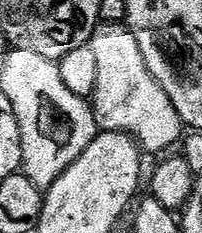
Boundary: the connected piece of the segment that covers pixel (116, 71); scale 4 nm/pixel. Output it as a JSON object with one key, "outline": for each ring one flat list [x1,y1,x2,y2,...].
{"outline":[[102,23,102,24,99,24,99,27,98,27,98,29,97,29,97,31,96,31,96,32,95,32,95,33,94,33,94,37,93,37,93,39,91,39,91,40,90,40,90,44,89,44,89,46,88,46,88,47,89,47,89,49,90,49,90,50,91,50,91,51,92,51,92,55,96,55,96,71,97,71,97,72,98,72,98,74,97,74,97,75,96,75,96,87,95,87,95,88,94,88,94,96,93,96,93,98,92,98,92,108,93,108,93,110,94,110,94,123,95,123,95,125,97,125,97,126,98,126,98,128,99,128,99,130,101,130,101,132,103,132,103,133,126,133,126,134,127,134,127,135,128,135,128,136,130,136,130,137,132,137,132,138,134,138,134,140,135,140,135,141,137,141,137,143,138,143,138,148,139,148,139,149,141,149,141,150,142,150,142,152,143,152,143,154,146,154,146,155,150,155,150,153,162,153,162,152,163,152,163,153,162,153,162,154,165,154,165,153,166,153,166,152,167,152,167,151,170,151,170,150,166,150,166,151,165,151,165,149,170,149,170,148,172,148,172,147,173,147,173,145,174,145,174,144,175,144,175,145,174,145,174,148,175,148,175,146,177,146,177,145,178,145,178,144,179,144,179,142,181,142,181,141,182,141,182,140,183,140,183,137,184,137,184,126,183,126,183,124,182,124,182,120,181,120,181,119,180,119,180,115,179,115,179,114,178,114,178,112,177,112,177,111,176,111,176,107,172,107,172,103,171,103,171,102,170,102,170,100,169,100,169,99,168,99,168,95,164,95,164,91,163,91,163,90,162,90,162,88,161,88,161,87,160,87,160,83,156,83,156,79,152,79,152,75,151,75,151,74,150,74,150,72,149,72,149,71,148,71,148,67,144,67,144,59,143,59,143,56,142,56,142,55,140,55,140,45,139,45,139,44,138,44,138,43,136,43,136,35,135,35,135,34,134,34,134,33,133,33,133,32,132,32,132,31,131,31,131,29,130,29,130,28,129,28,129,27,127,27,127,26,126,26,126,25,125,25,125,24,120,24,120,25,107,25,107,24,105,24,105,23]]}

